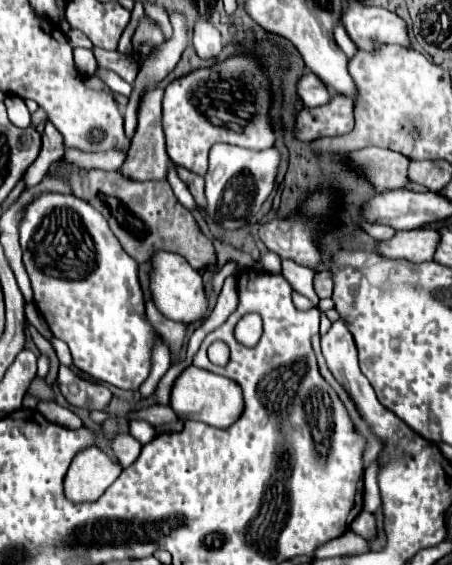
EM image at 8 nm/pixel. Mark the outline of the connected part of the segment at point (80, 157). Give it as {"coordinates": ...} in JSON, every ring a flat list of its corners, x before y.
{"coordinates":[[67,149,65,161,75,161,75,165,83,165,85,169,121,169,127,159,123,149,109,149,103,153,85,153,79,149]]}

